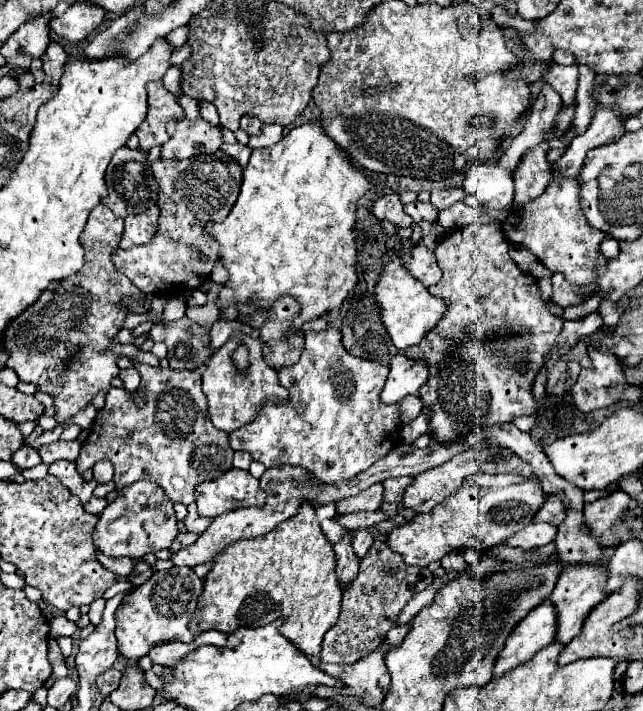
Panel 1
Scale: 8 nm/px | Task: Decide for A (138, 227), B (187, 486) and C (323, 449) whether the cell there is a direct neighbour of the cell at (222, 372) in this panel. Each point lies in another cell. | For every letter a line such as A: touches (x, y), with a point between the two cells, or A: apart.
A: apart
B: touches (207, 407)
C: touches (256, 413)

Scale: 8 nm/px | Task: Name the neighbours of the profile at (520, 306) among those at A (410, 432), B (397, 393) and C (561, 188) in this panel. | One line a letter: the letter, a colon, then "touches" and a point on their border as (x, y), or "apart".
A: touches (427, 417)
B: touches (420, 362)
C: touches (503, 236)

